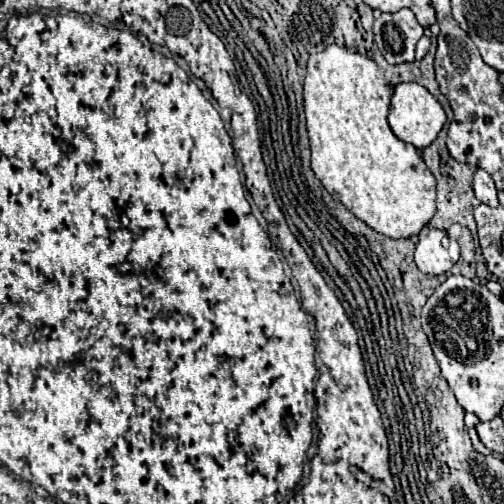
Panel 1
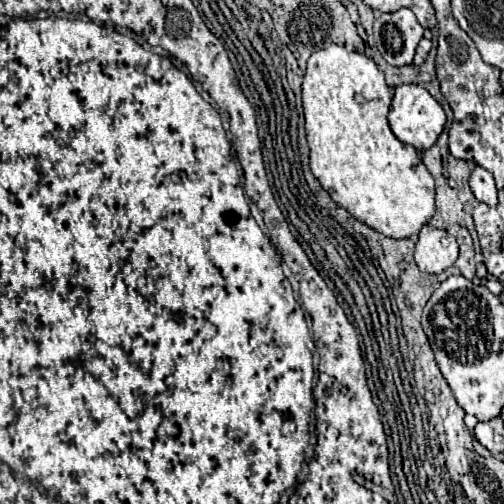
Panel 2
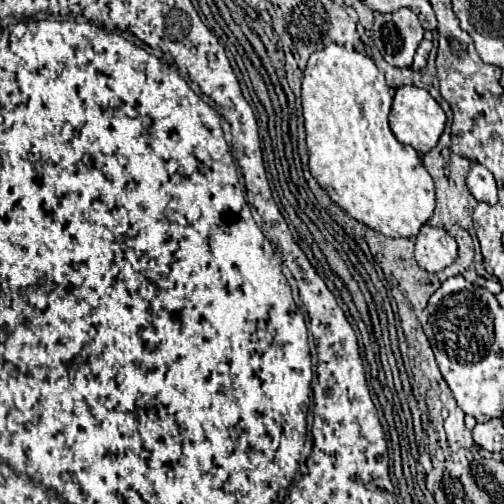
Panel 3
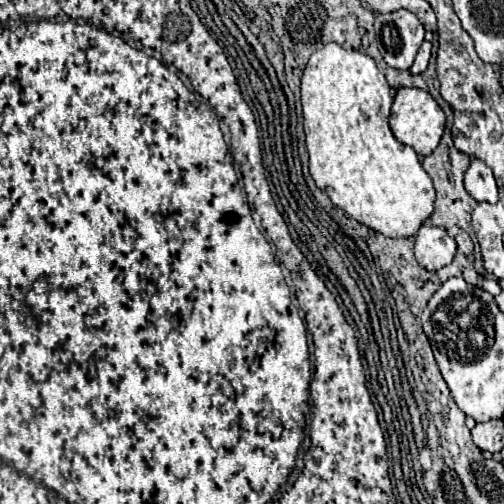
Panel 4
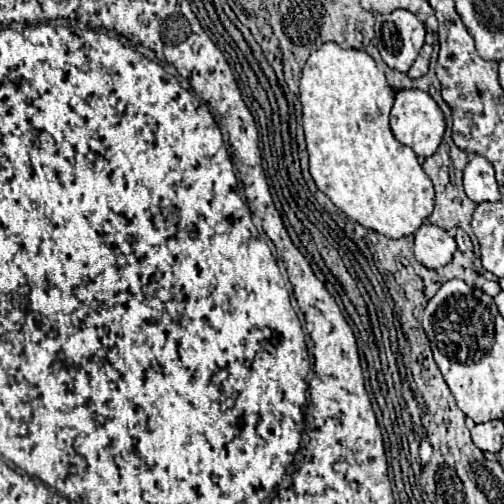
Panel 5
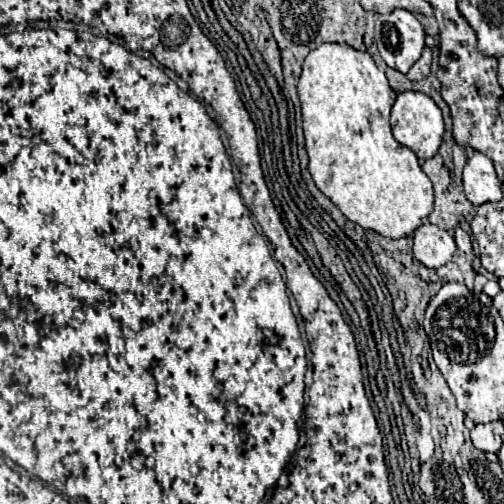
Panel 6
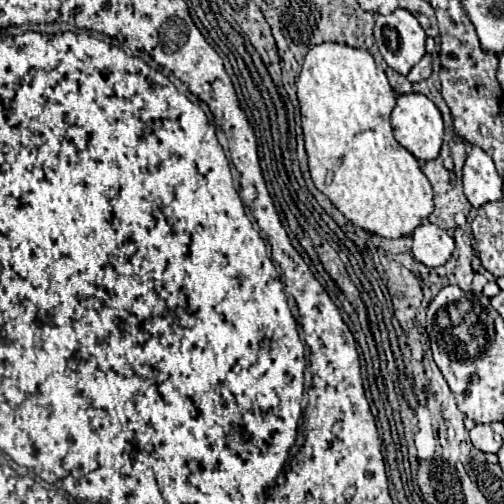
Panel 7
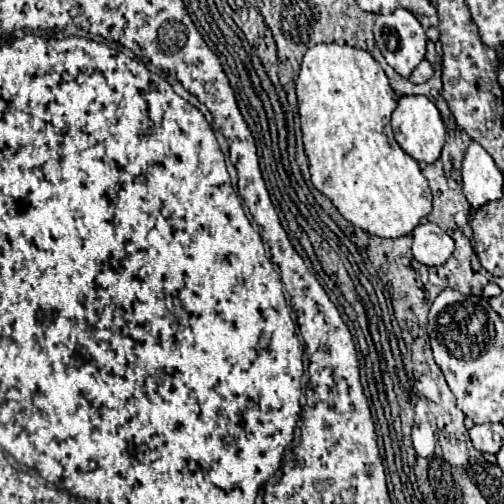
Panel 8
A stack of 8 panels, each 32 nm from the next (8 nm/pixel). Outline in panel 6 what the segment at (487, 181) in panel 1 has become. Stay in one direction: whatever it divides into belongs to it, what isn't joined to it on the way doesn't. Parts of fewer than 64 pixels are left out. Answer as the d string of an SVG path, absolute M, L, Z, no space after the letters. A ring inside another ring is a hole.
M472 150L468 156L464 166L464 194L476 208L502 198L502 182L496 176L492 160L482 152Z

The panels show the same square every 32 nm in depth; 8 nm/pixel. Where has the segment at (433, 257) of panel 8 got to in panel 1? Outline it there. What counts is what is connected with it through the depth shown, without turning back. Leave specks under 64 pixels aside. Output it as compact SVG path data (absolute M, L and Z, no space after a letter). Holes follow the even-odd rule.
M424 226L420 240L416 244L416 266L424 274L444 274L448 272L460 256L458 242L450 238L444 230Z

